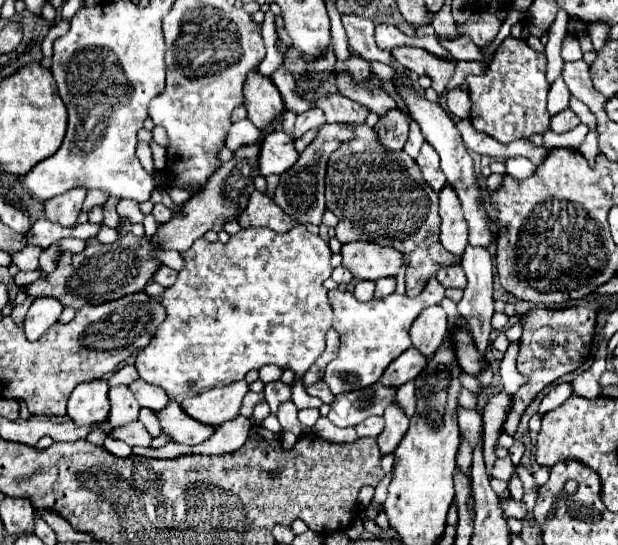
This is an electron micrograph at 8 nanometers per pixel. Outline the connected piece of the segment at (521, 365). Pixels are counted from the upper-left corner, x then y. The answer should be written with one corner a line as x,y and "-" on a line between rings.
579,305
571,309
547,309
547,307
531,307
523,315
523,335
519,341
519,355
517,355
517,369
521,375
527,375
531,381
523,385
513,395
513,409
505,423
505,433
513,435
517,431
519,419
523,411
529,407
529,403
535,399
535,395
551,385
555,379
573,373
579,365
585,363
589,357
589,349
593,343
593,331
595,331
595,317
597,317
597,305

